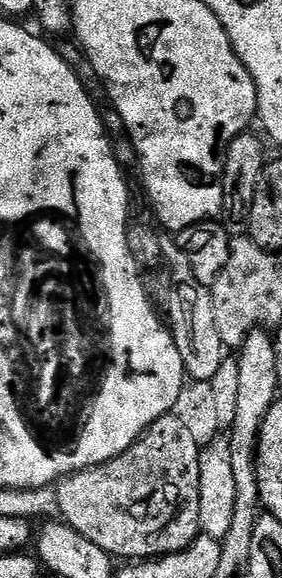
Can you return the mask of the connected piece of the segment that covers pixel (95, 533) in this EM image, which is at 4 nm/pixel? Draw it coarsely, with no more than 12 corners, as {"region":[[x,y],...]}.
{"region":[[174,414],[58,481],[62,523],[138,562],[201,535]]}

